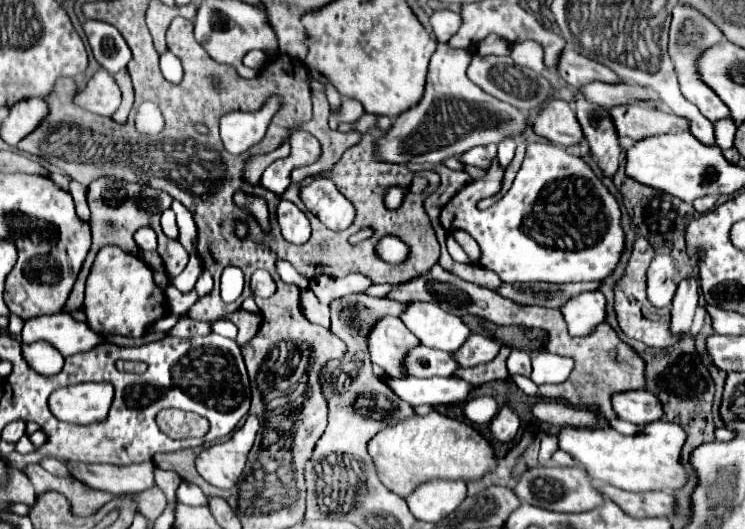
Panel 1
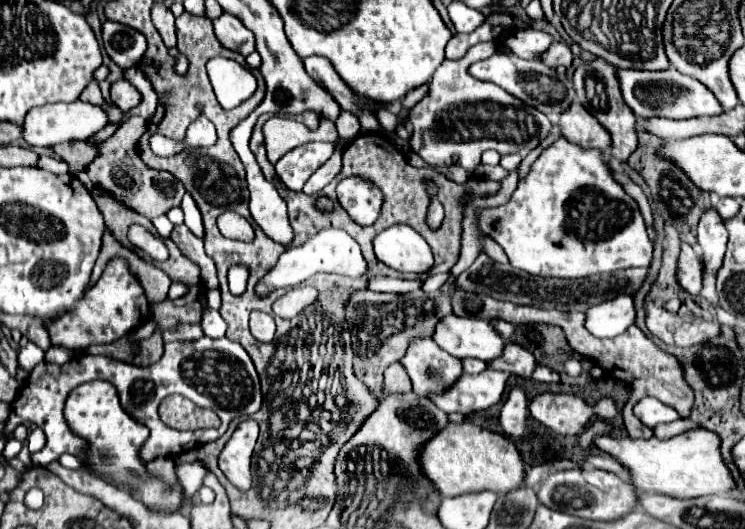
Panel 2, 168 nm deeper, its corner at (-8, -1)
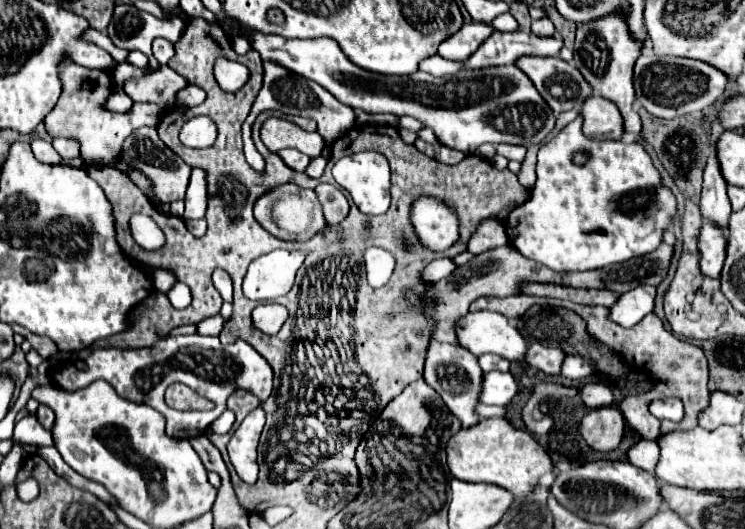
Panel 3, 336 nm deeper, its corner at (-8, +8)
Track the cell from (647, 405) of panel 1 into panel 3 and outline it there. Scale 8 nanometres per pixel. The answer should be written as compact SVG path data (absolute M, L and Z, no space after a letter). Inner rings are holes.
M656 399L650 403L650 413L656 419L670 419L670 421L682 421L684 417L684 407L680 399Z

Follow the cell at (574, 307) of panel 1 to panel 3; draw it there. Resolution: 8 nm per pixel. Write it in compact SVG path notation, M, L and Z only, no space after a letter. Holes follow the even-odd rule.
M640 285L618 297L616 305L610 307L610 317L622 327L634 327L654 307L656 287Z

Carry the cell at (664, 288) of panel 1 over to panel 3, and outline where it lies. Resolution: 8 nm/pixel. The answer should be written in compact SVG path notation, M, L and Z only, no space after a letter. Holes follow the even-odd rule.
M704 221L698 237L698 253L700 253L700 271L706 277L718 277L724 263L726 239L720 227Z

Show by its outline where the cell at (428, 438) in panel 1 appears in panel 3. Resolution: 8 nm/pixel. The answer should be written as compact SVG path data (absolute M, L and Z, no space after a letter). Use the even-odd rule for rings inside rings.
M484 419L468 429L460 429L446 445L448 467L454 479L468 483L492 483L508 489L516 497L526 497L538 483L538 477L552 471L552 461L536 439L514 429L506 419Z

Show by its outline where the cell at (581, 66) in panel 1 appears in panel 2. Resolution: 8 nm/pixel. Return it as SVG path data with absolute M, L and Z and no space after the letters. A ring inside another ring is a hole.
M552 42L550 48L540 54L540 60L550 68L556 68L556 66L568 68L572 64L572 52L564 42Z

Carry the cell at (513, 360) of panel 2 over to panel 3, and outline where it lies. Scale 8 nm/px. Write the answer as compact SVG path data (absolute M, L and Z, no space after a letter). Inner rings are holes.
M532 343L532 345L528 345L528 357L524 357L524 363L544 371L546 375L558 375L564 357L566 355L564 355L562 349L554 349L554 347L544 347L540 343Z

